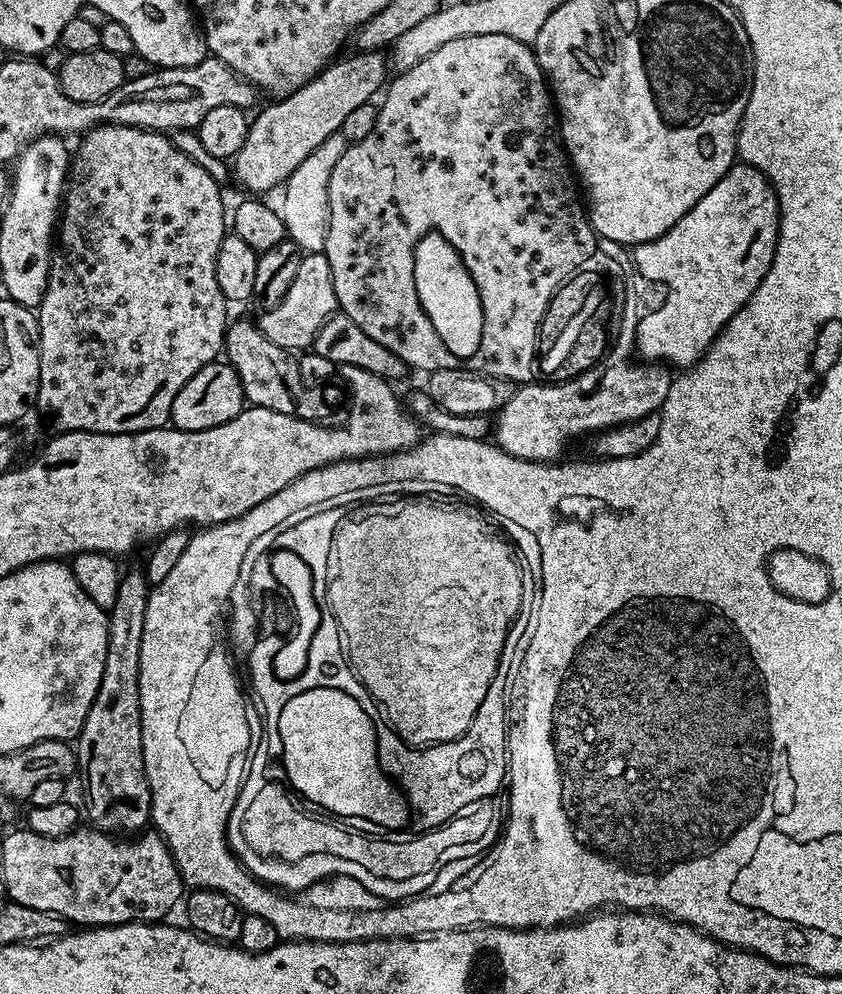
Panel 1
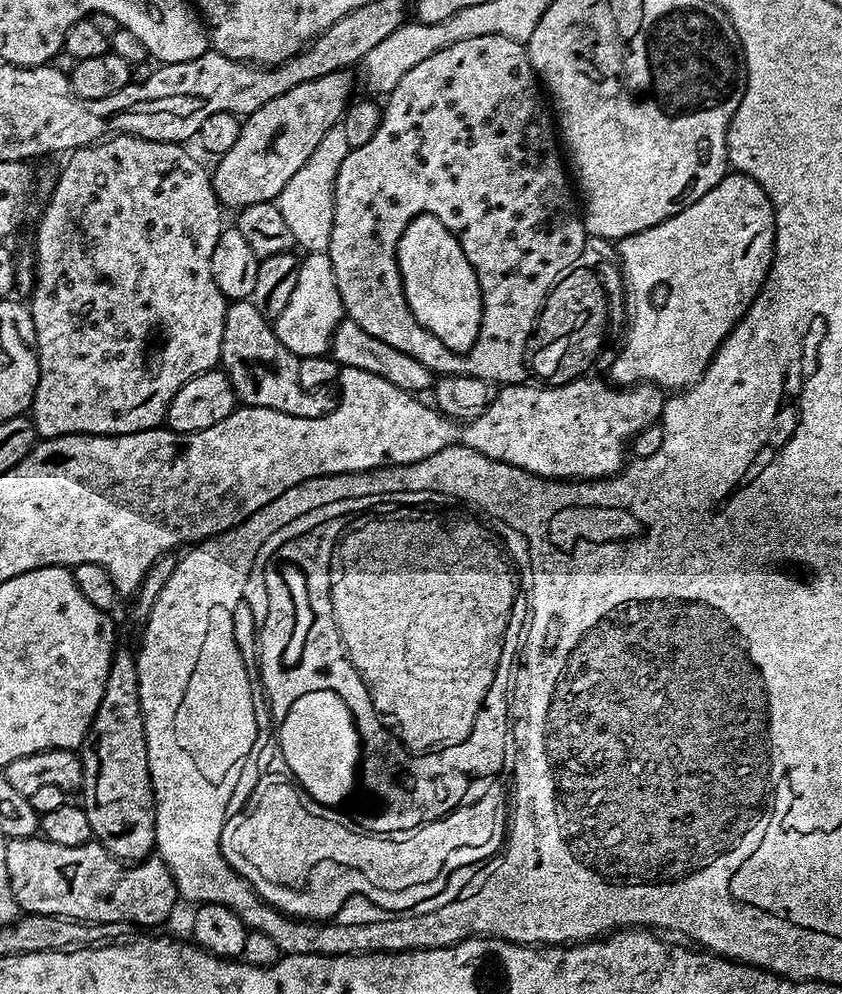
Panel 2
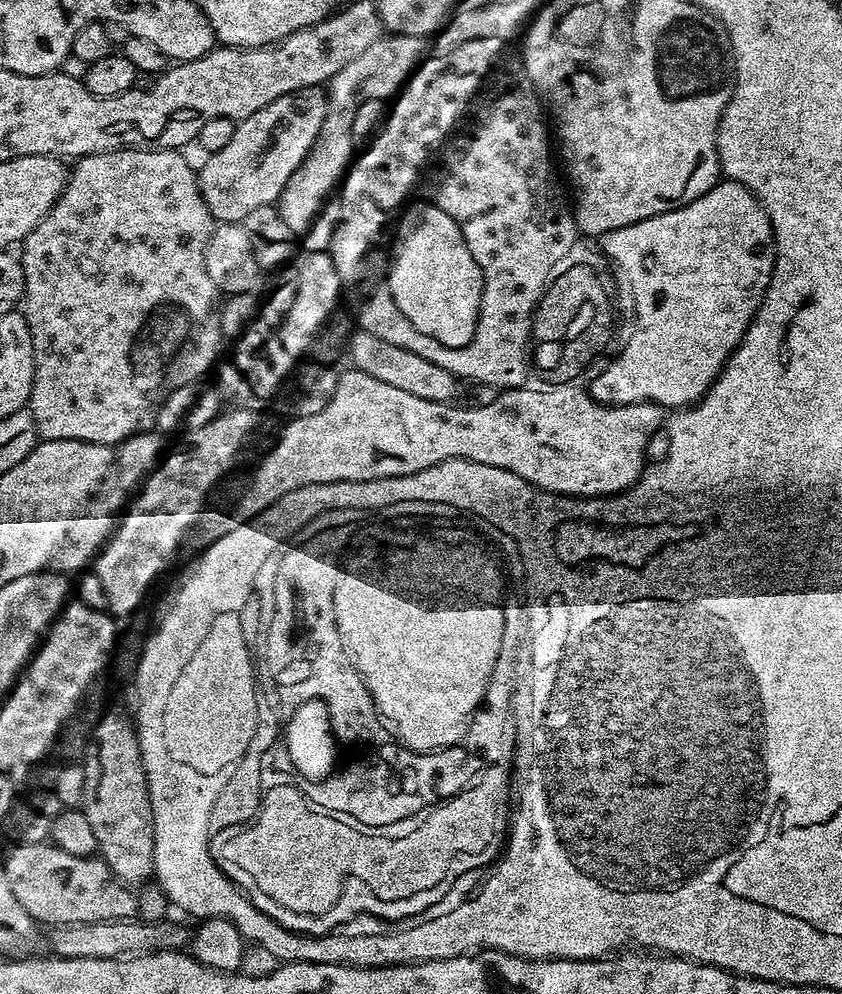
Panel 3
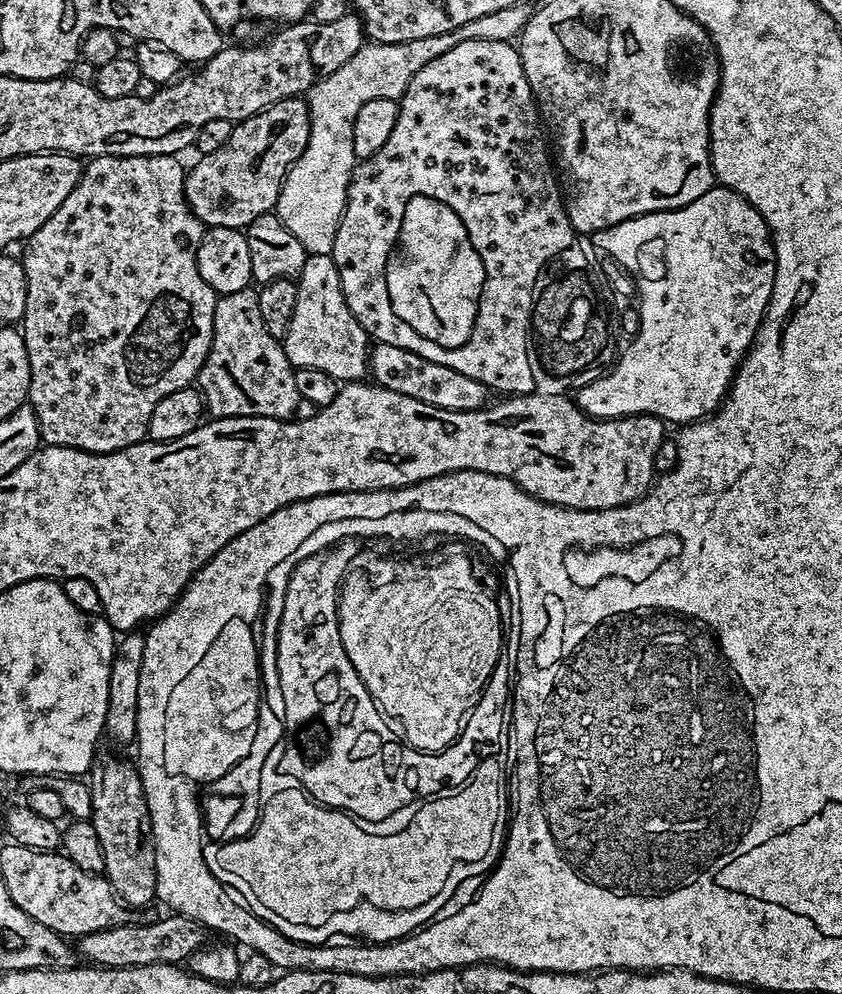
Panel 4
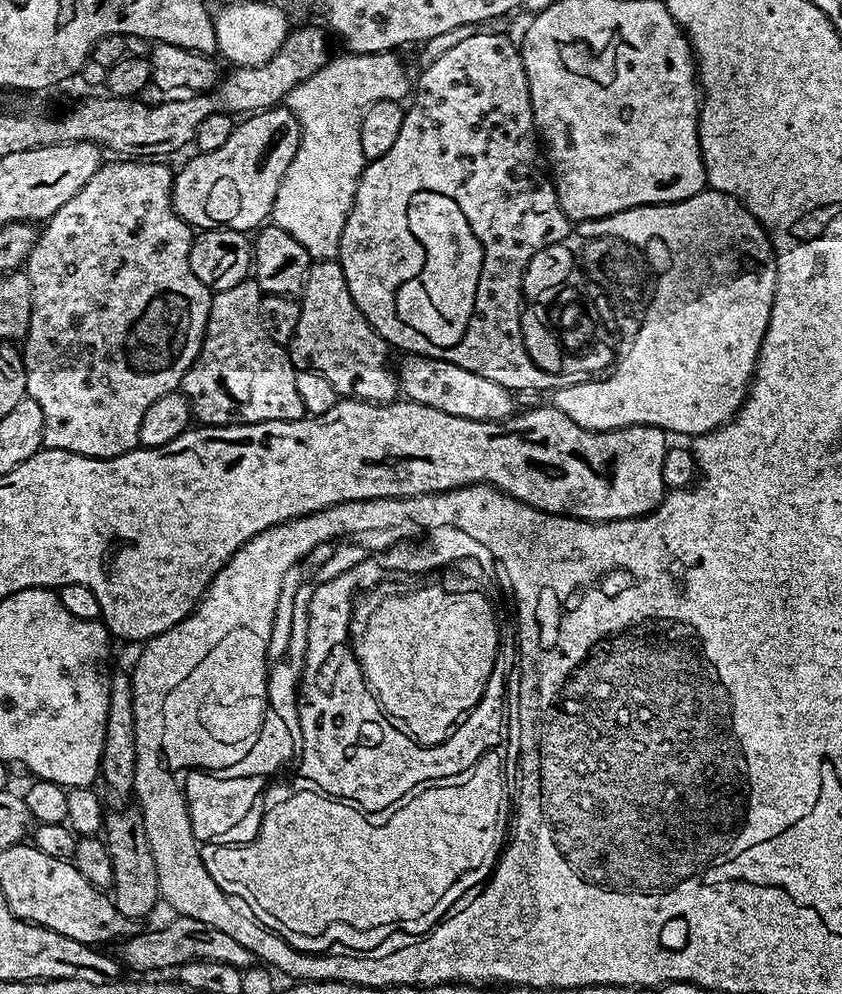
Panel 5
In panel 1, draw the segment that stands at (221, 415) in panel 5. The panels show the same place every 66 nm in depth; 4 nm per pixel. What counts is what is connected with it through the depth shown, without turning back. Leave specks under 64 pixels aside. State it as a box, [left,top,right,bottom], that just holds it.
[224,319,324,420]

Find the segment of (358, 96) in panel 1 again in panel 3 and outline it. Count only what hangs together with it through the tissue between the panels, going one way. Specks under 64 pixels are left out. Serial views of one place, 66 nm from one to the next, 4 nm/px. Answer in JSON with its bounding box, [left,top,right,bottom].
[198,87,328,224]

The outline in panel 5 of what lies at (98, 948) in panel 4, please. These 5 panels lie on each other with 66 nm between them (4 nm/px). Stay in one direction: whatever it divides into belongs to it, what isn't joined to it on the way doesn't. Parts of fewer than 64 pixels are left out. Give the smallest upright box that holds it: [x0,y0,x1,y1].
[118,914,254,974]

